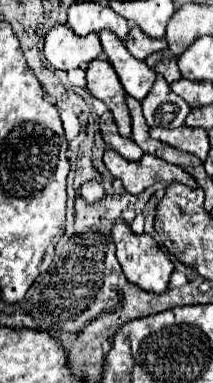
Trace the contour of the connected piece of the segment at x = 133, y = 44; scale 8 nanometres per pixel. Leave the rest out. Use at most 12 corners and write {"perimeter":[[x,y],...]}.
{"perimeter":[[131,27],[123,43],[139,61],[167,49],[167,39],[151,39]]}

